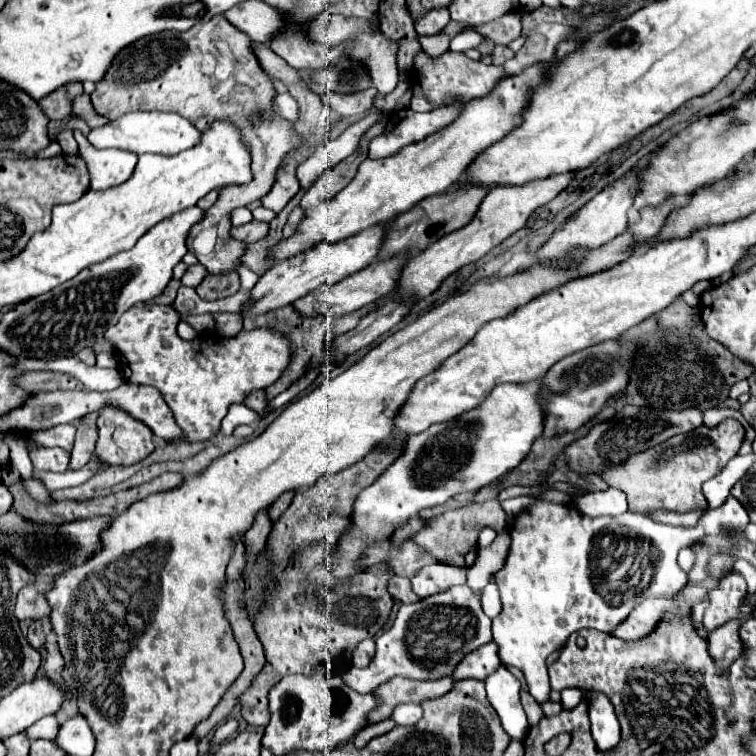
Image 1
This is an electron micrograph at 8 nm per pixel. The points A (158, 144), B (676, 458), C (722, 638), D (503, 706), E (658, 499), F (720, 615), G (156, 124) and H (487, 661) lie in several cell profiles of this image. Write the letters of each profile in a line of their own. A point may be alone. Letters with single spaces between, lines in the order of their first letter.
A G
B E
C
D
F
H

